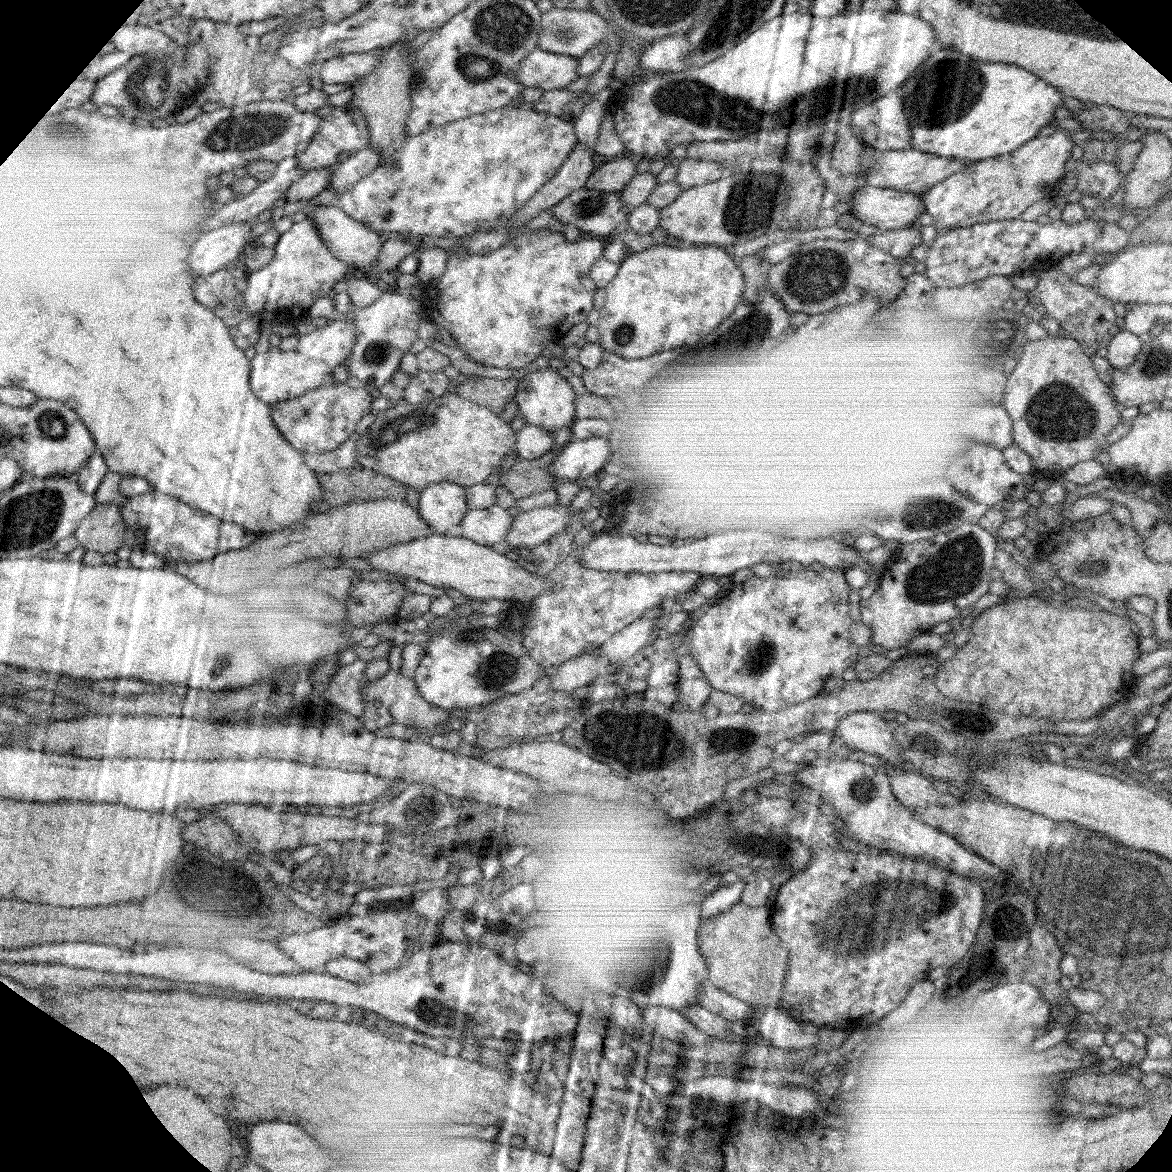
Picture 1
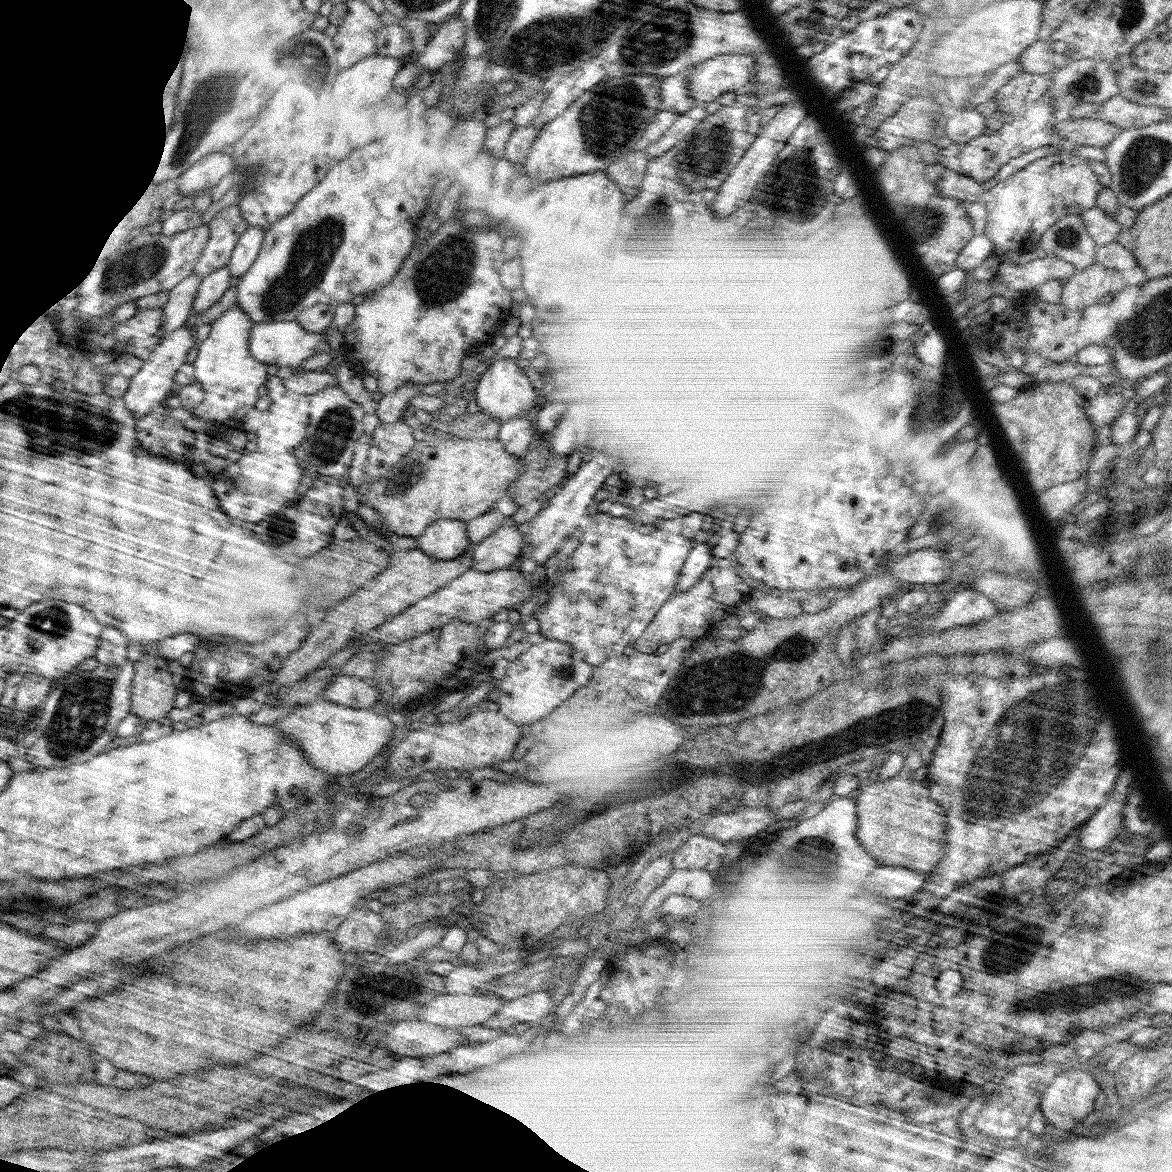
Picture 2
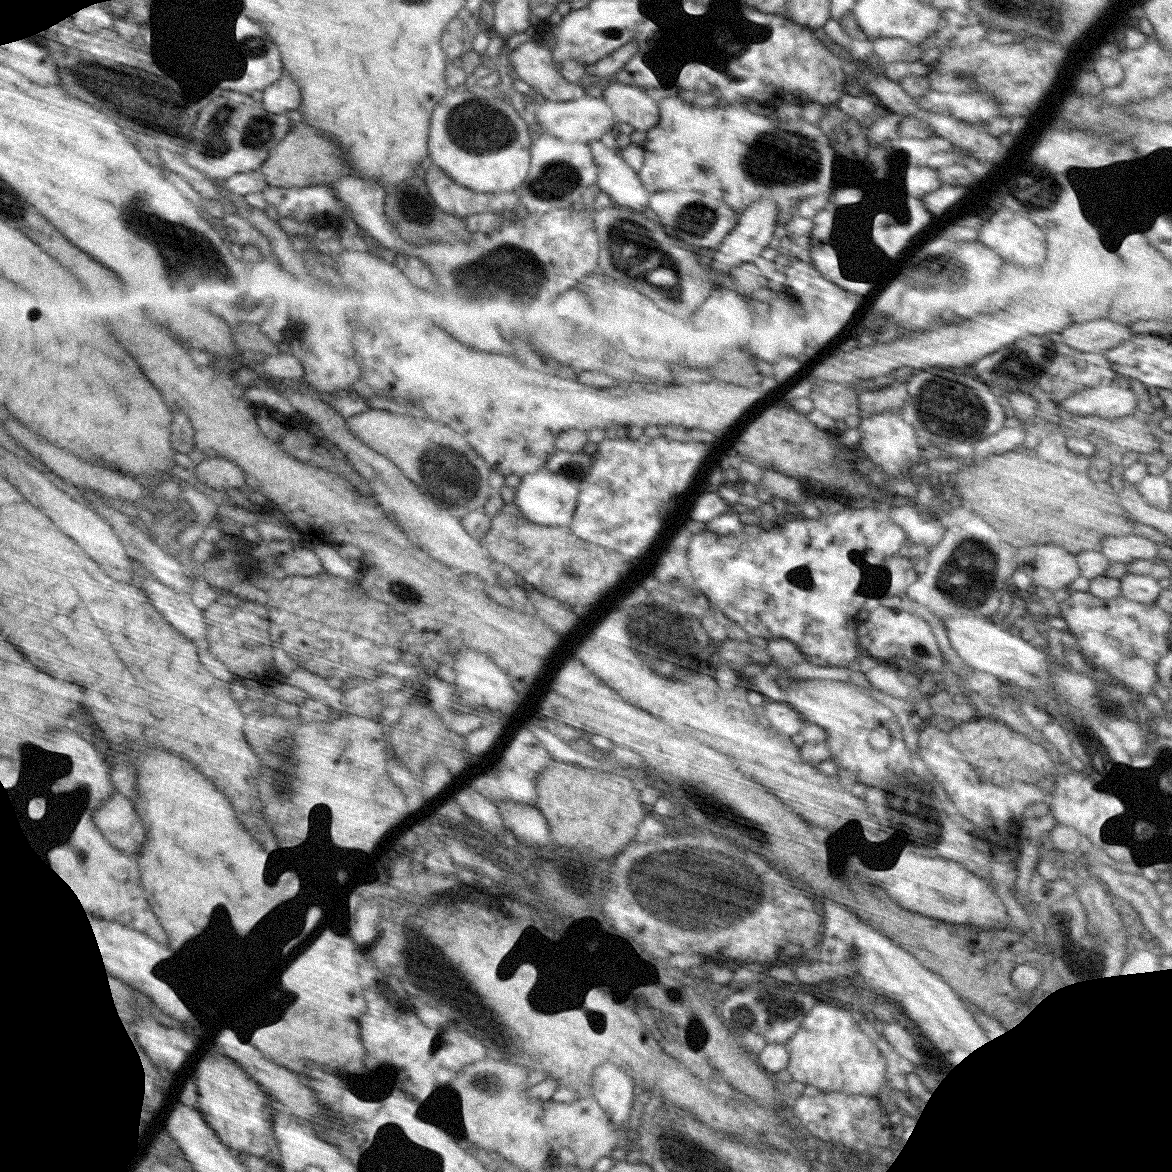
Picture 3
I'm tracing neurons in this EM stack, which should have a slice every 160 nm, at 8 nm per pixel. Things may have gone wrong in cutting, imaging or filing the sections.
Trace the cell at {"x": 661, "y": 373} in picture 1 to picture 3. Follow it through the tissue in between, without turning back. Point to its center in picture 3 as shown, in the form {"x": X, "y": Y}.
{"x": 941, "y": 284}

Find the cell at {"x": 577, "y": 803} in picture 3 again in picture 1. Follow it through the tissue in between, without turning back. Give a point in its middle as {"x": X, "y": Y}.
{"x": 746, "y": 959}

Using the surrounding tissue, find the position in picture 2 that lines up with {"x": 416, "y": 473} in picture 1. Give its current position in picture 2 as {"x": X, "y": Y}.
{"x": 413, "y": 528}

